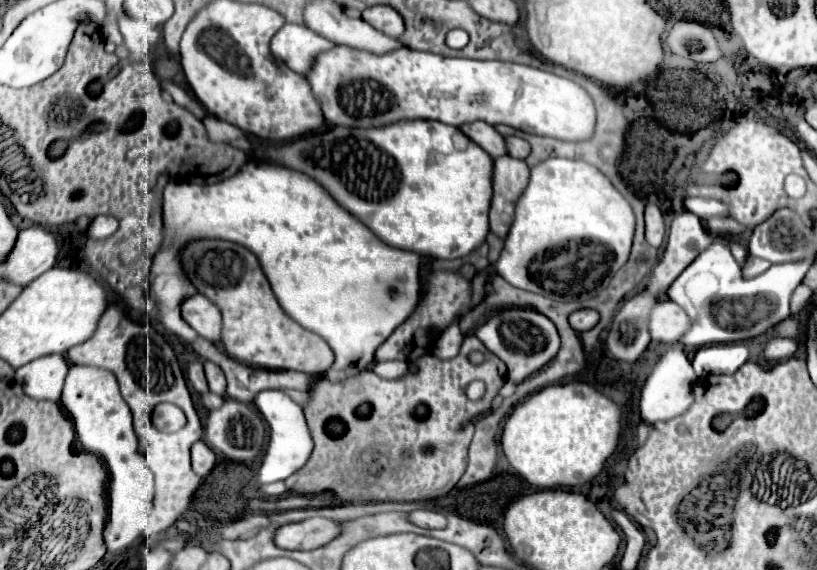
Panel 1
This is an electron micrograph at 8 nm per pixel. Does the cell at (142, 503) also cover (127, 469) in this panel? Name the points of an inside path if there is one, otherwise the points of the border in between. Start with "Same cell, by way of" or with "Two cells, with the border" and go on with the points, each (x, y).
Same cell, by way of (139, 502)

